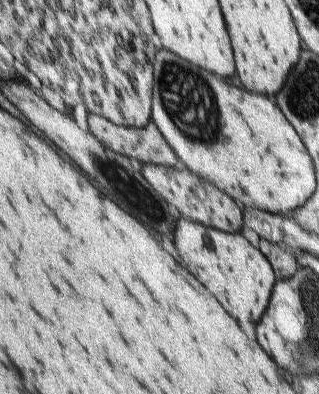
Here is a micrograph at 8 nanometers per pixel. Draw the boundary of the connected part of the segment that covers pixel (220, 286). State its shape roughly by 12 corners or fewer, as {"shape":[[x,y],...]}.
{"shape":[[179,218],[183,265],[239,323],[261,321],[276,281],[239,233]]}

